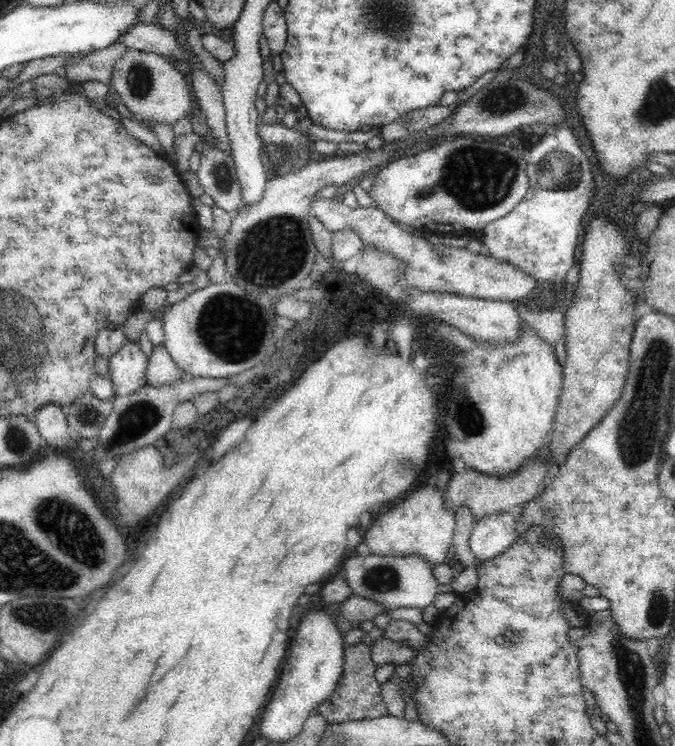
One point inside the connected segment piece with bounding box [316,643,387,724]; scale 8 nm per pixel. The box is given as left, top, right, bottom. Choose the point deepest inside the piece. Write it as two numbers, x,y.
357,694

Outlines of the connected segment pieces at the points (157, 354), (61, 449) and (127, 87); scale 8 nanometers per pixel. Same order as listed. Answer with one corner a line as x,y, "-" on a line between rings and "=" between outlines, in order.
165,345
155,346
148,359
145,377
150,387
172,385
178,382
185,372
174,362
=
56,405
43,406
36,414
35,421
40,437
48,443
50,451
64,454
70,442
67,413
=
128,49
128,54
115,63
108,86
119,109
127,116
133,116
145,125
154,123
173,128
180,119
191,115
193,101
190,90
180,73
169,60
158,54

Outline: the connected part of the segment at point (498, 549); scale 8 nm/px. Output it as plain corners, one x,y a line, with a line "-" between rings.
500,513
480,519
469,540
470,549
478,561
487,561
518,546
514,513

